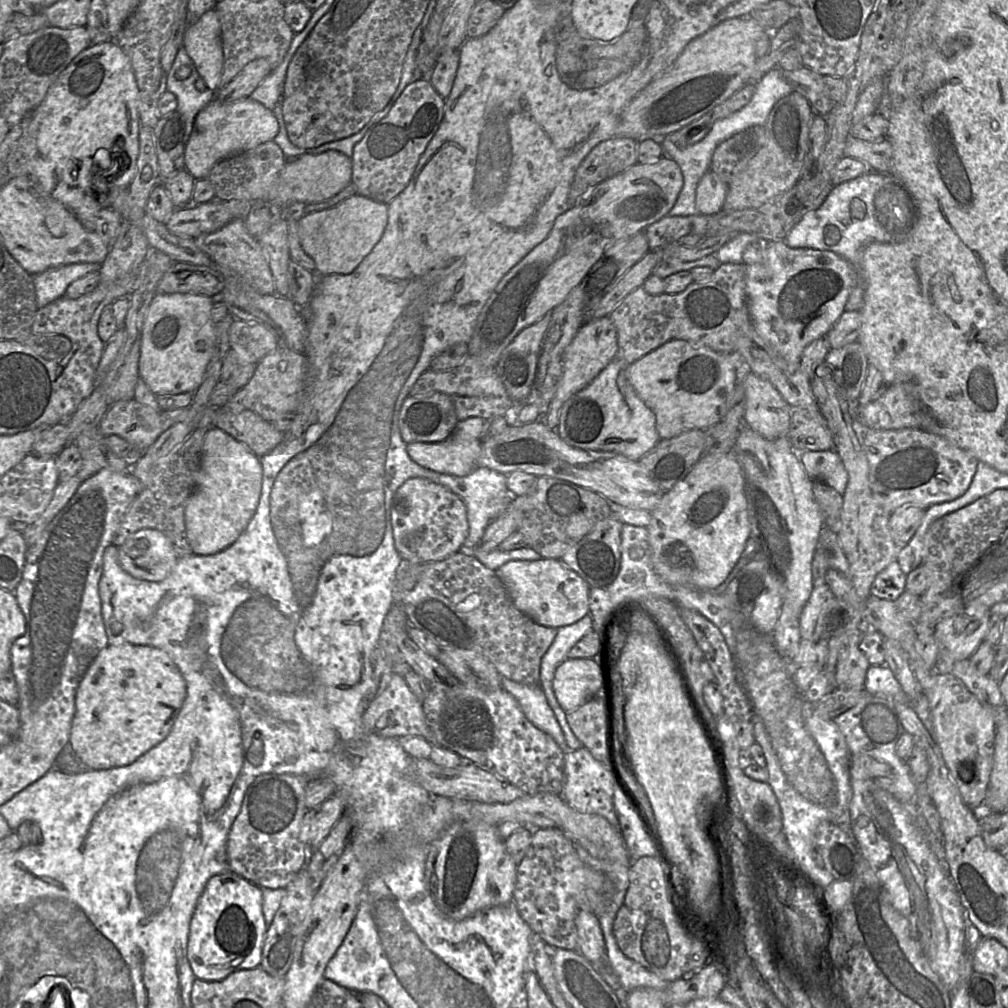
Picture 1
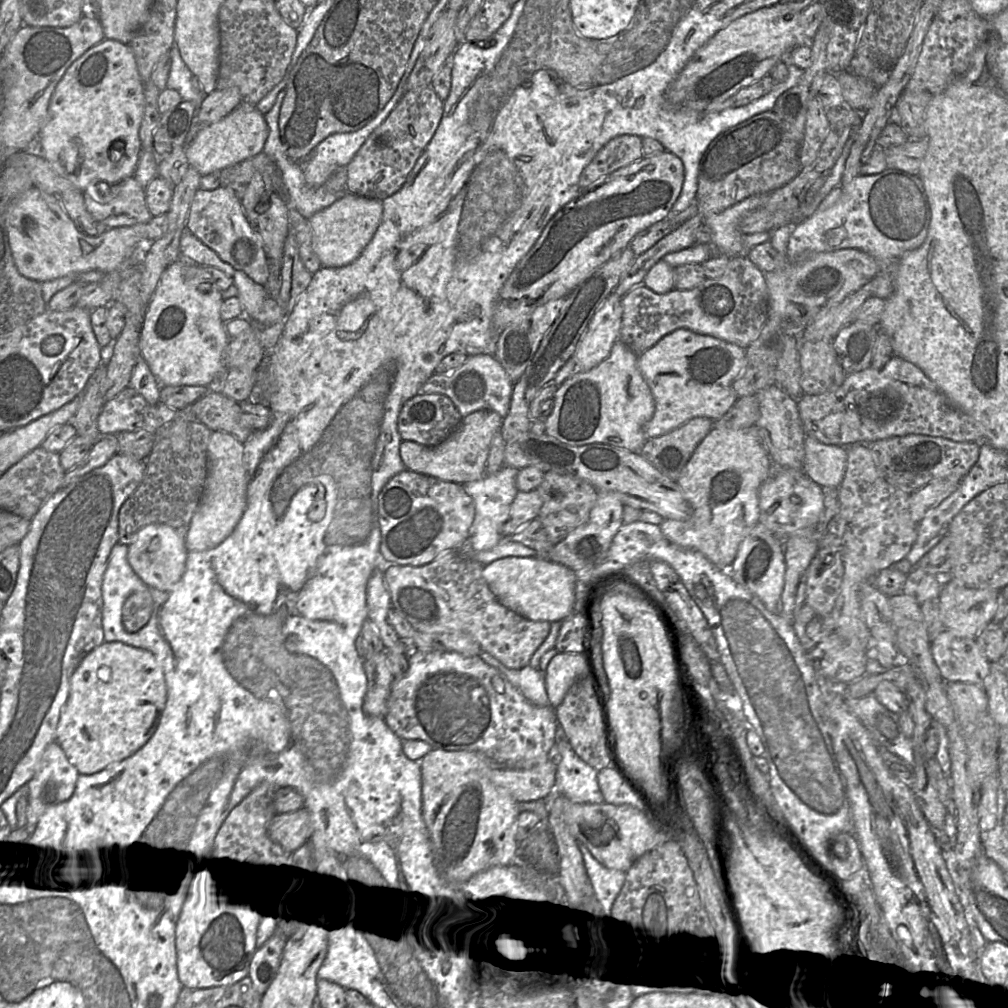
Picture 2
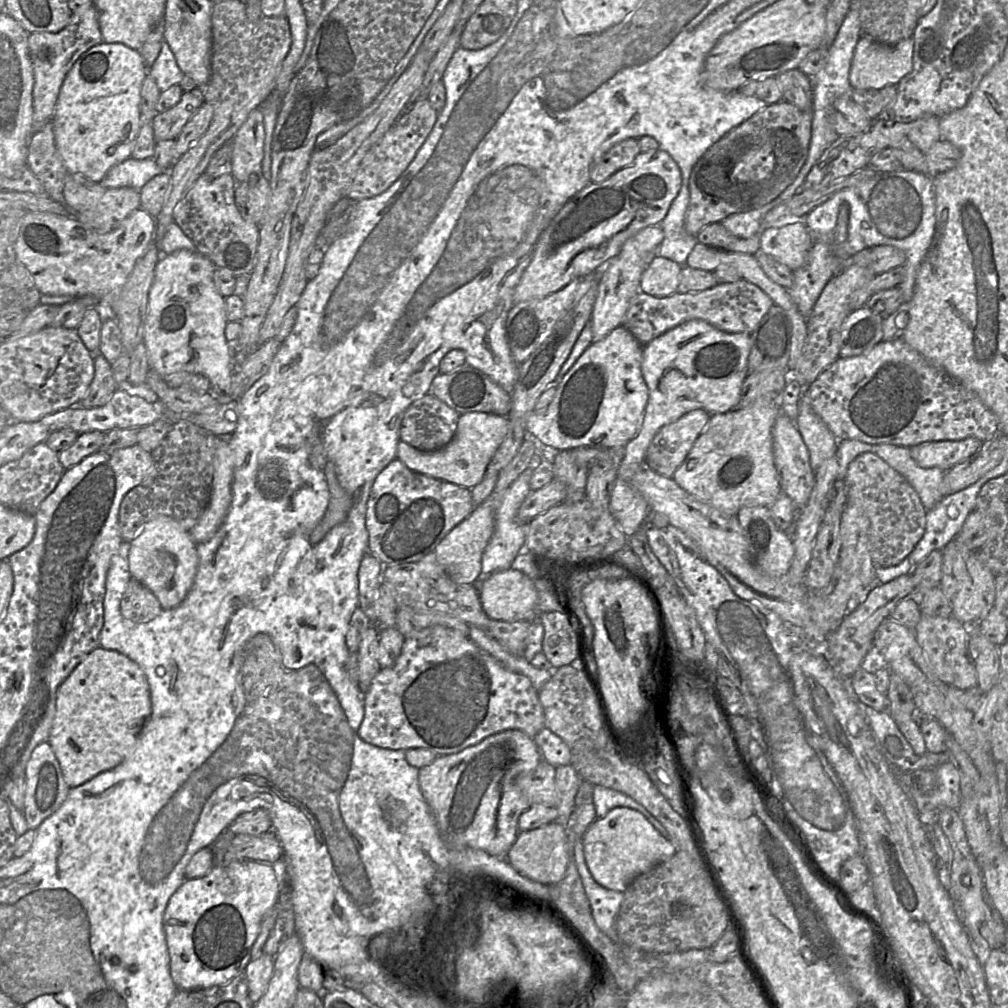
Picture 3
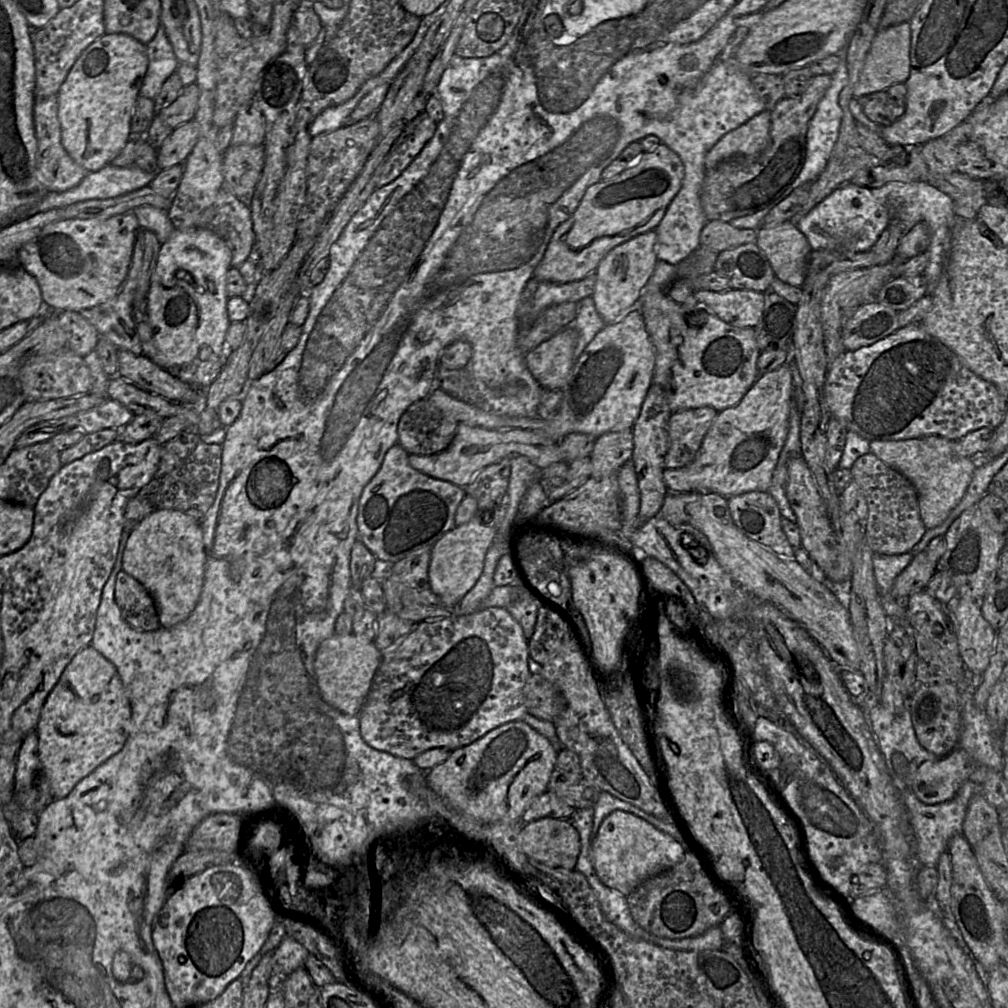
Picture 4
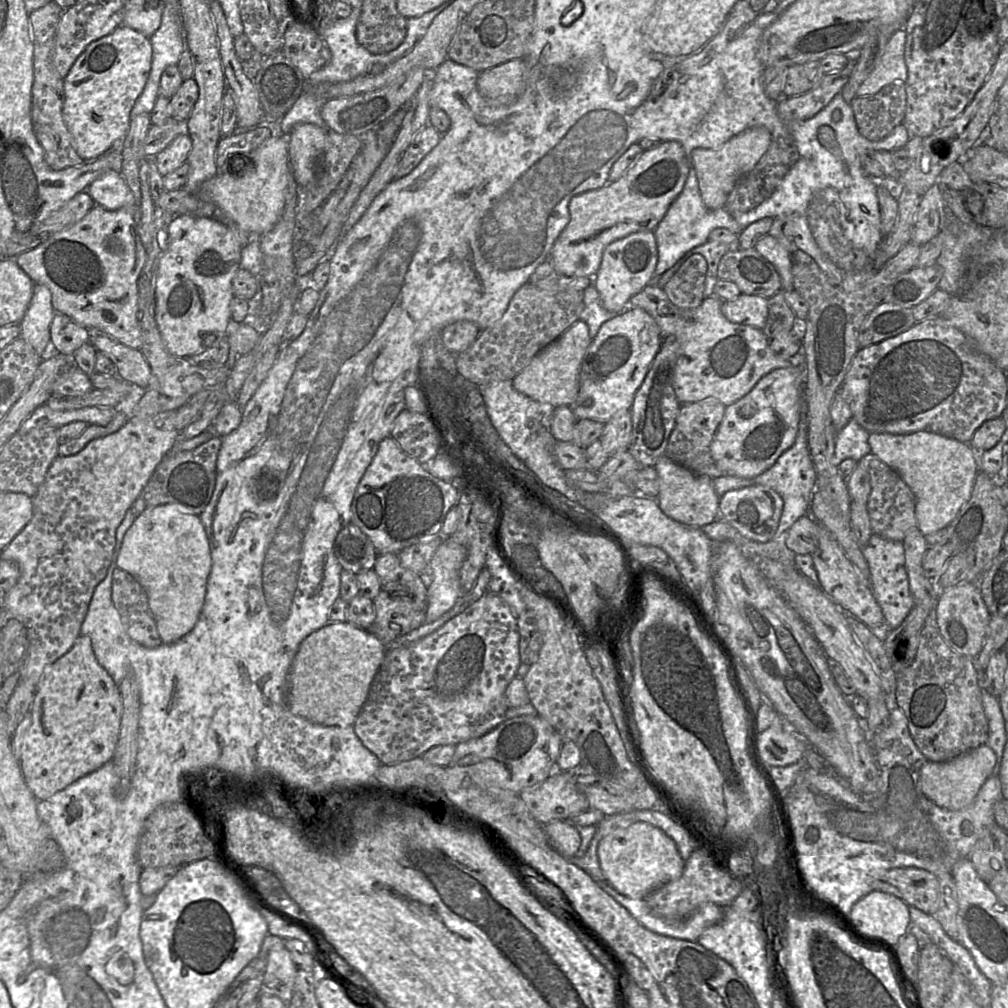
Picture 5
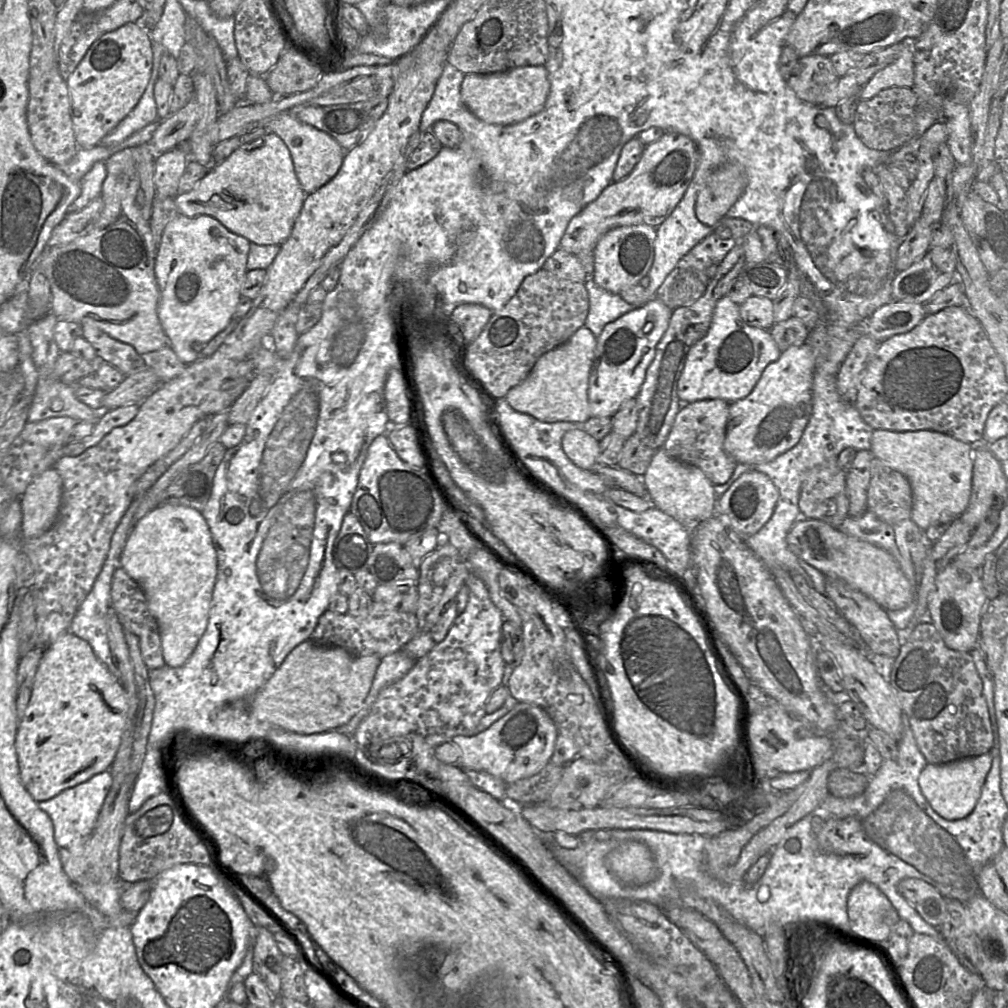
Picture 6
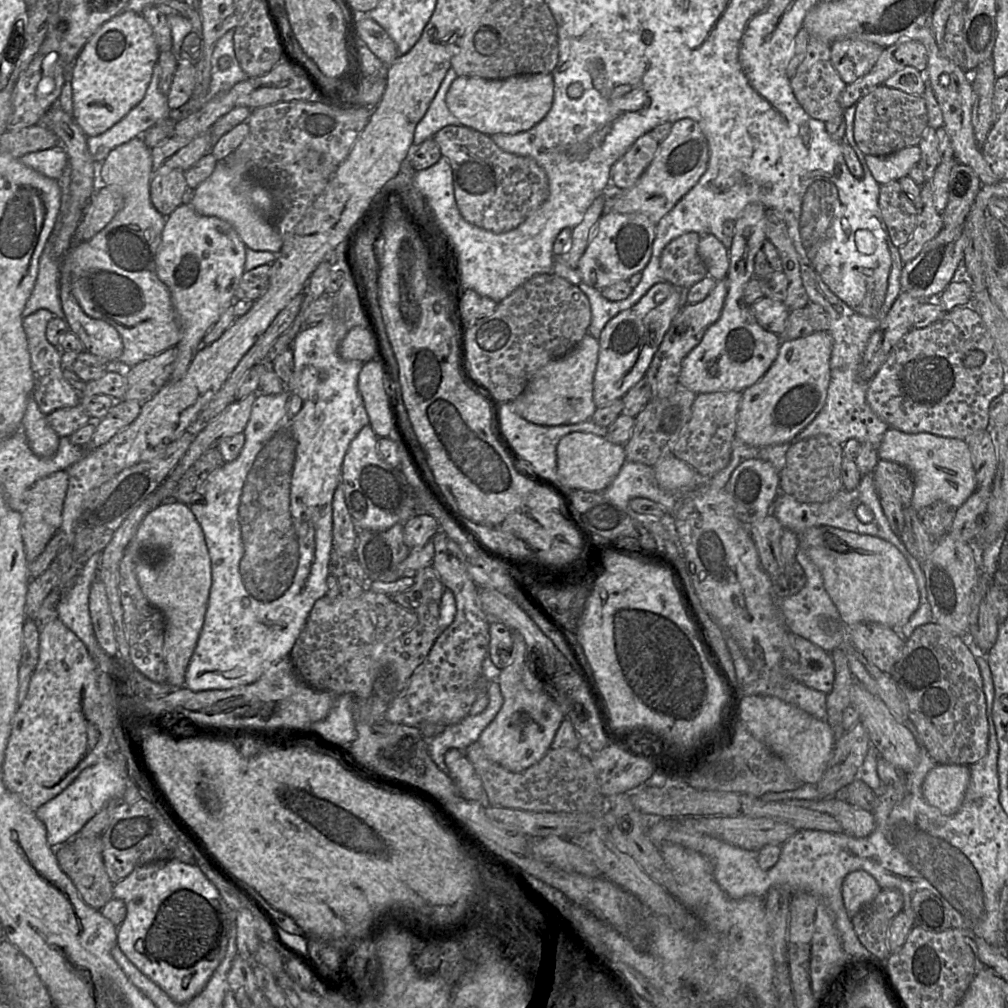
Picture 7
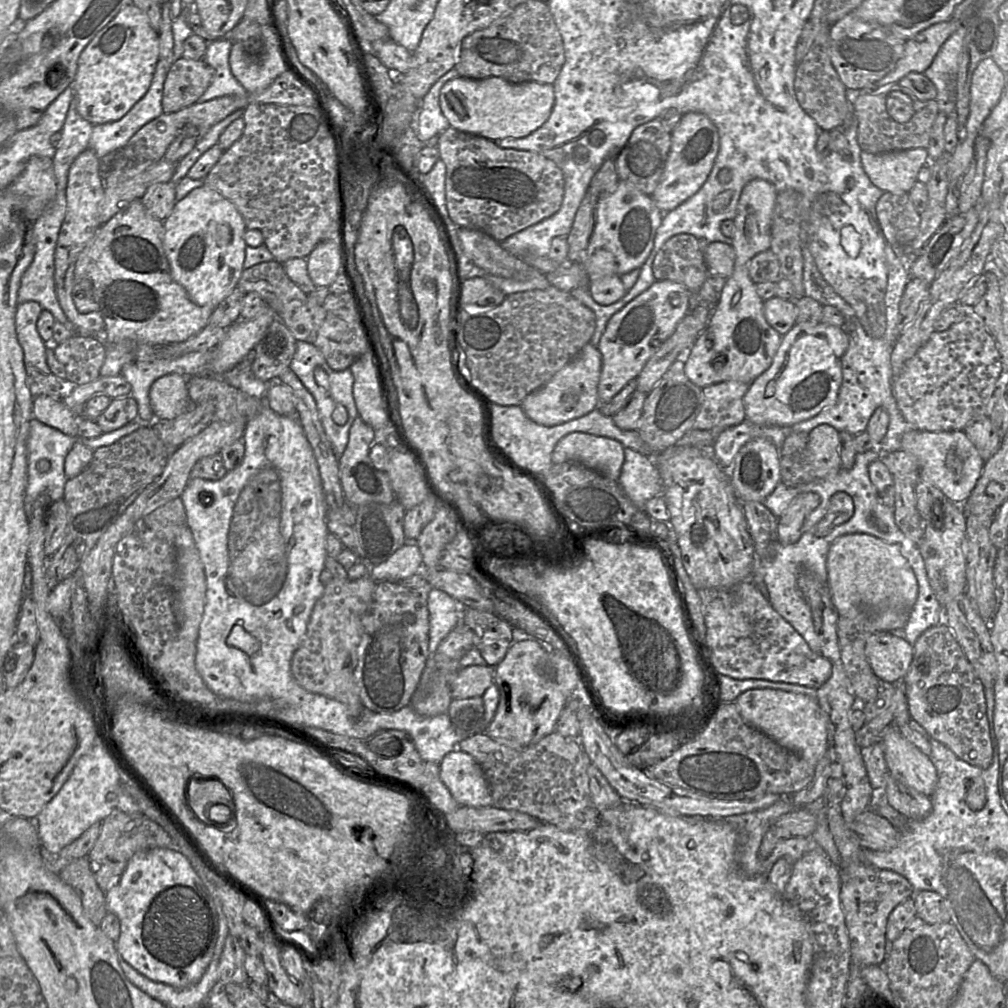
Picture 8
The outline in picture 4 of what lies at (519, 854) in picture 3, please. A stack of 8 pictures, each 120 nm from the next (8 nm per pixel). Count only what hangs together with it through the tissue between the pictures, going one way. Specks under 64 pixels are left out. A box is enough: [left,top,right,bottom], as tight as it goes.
[520,818,579,870]

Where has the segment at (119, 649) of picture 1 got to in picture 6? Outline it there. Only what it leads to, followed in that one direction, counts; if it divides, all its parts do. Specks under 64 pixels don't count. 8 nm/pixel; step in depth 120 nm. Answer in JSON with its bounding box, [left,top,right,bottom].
[15,631,129,802]

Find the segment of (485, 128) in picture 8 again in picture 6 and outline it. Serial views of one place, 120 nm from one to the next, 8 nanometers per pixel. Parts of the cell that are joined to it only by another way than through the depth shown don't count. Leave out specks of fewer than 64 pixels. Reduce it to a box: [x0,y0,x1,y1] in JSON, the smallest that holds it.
[461,65,550,125]

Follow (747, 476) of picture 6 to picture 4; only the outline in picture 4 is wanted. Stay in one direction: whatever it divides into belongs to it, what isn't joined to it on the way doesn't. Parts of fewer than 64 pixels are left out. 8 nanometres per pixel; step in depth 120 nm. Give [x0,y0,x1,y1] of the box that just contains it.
[728,492,794,558]

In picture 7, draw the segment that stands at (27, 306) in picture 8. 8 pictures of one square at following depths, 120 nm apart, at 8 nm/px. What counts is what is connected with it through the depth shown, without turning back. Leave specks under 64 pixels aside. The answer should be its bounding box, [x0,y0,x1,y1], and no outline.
[22,309,81,416]

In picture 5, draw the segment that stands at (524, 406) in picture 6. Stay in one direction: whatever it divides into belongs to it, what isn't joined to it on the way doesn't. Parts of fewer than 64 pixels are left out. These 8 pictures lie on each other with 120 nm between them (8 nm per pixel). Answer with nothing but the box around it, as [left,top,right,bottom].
[512,319,591,407]

